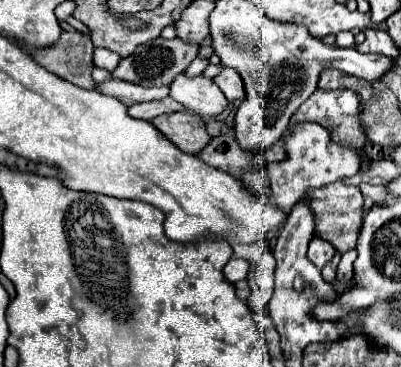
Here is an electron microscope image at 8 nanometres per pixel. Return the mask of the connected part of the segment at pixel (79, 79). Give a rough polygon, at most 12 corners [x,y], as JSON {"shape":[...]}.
{"shape":[[79,31],[63,33],[33,59],[57,77],[95,89],[93,43]]}

